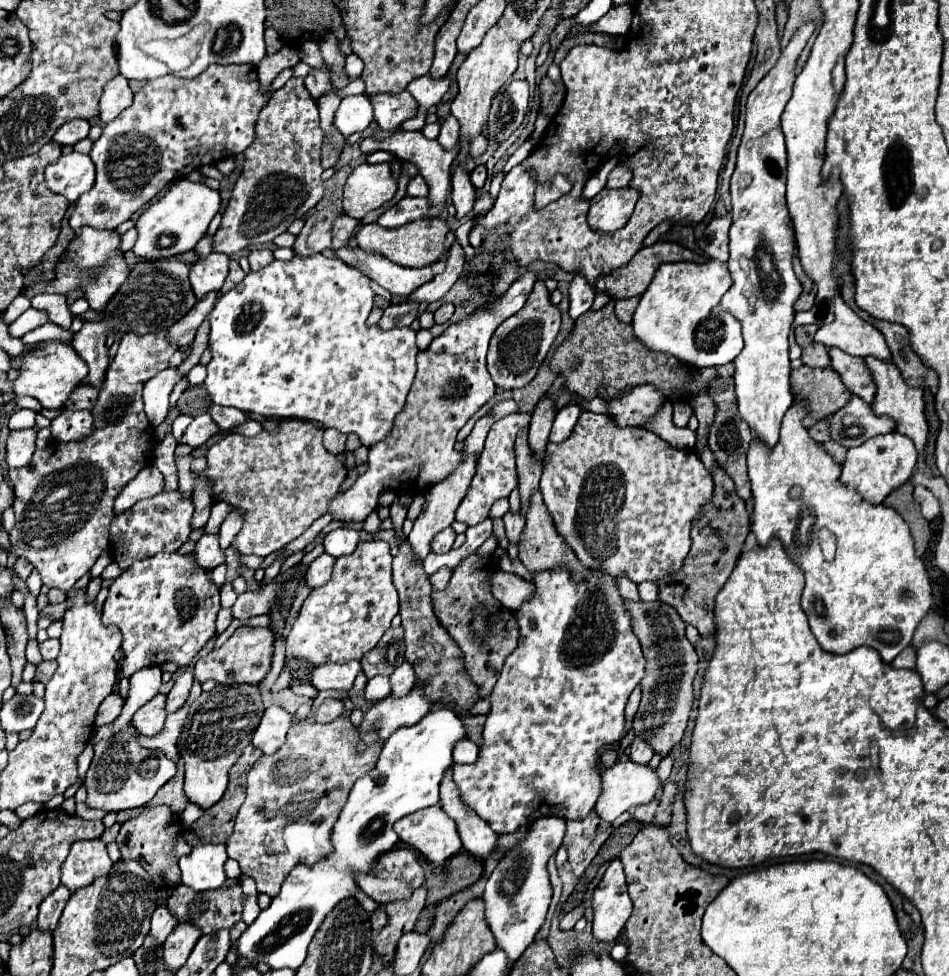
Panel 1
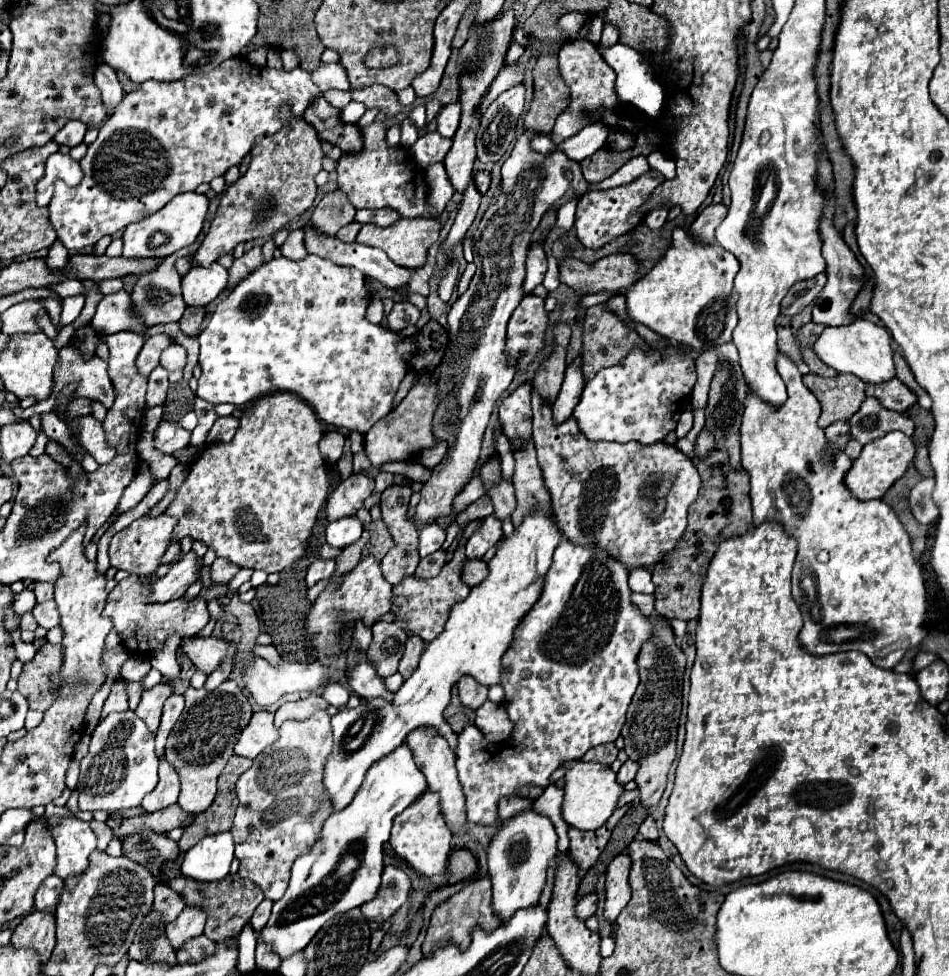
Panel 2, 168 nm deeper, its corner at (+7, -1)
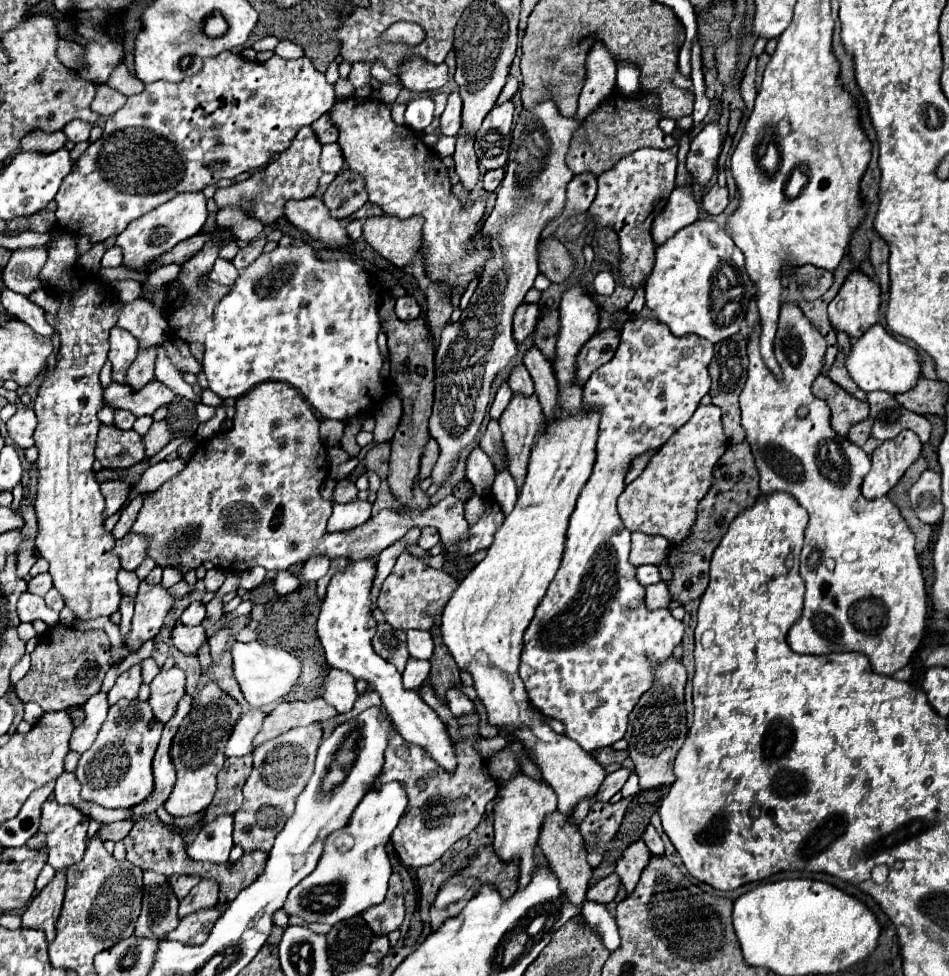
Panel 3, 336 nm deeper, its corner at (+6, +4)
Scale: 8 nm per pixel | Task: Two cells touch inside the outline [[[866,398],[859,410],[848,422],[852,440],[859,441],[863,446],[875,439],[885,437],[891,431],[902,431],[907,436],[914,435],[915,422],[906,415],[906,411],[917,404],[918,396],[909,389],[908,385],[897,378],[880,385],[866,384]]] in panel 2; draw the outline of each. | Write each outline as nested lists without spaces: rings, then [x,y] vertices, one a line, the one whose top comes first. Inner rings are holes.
[[[897,378],[880,385],[866,384],[865,393],[876,398],[884,408],[904,414],[918,402],[917,394]]]
[[[866,396],[859,410],[848,422],[852,440],[863,446],[875,439],[885,437],[891,431],[902,431],[907,436],[914,435],[915,422],[904,413],[886,409],[871,396]]]

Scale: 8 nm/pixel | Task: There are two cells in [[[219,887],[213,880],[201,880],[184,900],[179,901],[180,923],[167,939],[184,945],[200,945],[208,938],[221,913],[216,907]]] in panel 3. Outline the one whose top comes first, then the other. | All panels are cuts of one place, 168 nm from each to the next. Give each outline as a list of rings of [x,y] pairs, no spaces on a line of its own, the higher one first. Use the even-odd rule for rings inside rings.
[[[201,880],[194,886],[184,900],[179,901],[177,916],[179,919],[187,918],[199,911],[215,908],[219,887],[213,880]]]
[[[209,908],[180,919],[180,923],[173,932],[168,934],[167,939],[184,945],[200,945],[208,938],[219,916],[221,913],[217,908]]]

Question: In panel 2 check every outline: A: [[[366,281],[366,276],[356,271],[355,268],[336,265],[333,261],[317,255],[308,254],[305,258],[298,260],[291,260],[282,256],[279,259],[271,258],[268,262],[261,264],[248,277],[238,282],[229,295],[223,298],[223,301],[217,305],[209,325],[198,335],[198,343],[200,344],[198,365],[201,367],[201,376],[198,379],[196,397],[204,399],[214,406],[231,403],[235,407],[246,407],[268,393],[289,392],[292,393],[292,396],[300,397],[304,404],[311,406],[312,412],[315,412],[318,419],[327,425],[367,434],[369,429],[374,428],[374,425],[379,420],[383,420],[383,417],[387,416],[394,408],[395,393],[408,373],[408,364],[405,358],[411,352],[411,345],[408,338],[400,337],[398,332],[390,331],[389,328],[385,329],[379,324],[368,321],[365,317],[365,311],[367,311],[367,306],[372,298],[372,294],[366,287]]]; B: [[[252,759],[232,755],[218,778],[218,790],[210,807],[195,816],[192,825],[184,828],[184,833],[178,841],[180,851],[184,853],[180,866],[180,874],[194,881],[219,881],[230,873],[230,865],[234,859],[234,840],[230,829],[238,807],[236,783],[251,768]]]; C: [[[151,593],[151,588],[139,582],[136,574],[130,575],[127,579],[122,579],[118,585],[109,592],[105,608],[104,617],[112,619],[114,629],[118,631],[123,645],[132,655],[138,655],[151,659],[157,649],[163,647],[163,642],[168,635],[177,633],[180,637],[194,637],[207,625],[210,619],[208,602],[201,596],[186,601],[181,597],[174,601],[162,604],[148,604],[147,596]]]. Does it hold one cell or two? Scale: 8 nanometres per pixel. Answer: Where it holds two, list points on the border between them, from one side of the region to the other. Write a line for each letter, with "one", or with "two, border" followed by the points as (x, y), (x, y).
A: one
B: two, border (229, 831), (224, 830), (207, 834), (184, 853)
C: one

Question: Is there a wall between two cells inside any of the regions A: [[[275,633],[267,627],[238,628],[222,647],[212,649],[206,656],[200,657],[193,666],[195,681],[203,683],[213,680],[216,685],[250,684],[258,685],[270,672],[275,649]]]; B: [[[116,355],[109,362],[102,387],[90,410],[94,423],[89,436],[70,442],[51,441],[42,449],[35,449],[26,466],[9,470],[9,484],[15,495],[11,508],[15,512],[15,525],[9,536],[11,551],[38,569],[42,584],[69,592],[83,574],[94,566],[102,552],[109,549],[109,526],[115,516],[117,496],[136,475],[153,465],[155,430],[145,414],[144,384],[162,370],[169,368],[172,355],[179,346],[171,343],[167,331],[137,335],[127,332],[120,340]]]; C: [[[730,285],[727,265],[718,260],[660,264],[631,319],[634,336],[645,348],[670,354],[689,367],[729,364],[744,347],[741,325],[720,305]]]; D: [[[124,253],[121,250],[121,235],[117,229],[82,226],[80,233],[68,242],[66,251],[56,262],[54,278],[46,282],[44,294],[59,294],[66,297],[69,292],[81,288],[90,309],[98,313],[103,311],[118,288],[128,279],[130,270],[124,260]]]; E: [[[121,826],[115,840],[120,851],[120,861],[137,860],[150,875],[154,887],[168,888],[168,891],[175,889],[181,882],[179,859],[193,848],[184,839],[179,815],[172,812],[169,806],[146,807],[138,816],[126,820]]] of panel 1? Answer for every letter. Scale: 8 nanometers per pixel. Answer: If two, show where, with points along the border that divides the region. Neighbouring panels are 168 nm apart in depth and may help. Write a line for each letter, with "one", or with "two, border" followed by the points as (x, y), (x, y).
A: one
B: one
C: one
D: one
E: one

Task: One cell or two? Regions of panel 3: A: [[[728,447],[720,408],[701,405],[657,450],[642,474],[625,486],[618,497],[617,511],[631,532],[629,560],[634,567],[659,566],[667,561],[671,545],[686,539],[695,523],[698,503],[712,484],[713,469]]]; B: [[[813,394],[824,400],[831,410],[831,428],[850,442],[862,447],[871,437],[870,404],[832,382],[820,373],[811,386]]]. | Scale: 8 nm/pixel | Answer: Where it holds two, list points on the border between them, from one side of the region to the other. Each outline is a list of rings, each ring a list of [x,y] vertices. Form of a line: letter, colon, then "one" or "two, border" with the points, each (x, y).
A: two, border (631, 533), (633, 531), (640, 531), (663, 535), (671, 544)
B: two, border (868, 417), (854, 423), (847, 430), (846, 437)

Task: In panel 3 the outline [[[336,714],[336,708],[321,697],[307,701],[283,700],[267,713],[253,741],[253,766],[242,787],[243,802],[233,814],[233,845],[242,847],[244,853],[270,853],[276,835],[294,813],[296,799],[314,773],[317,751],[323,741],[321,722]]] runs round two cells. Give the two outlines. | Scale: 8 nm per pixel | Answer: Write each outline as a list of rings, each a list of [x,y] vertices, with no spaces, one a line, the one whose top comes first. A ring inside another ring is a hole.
[[[321,697],[307,701],[280,701],[276,708],[267,713],[262,728],[253,741],[253,749],[288,729],[309,726],[316,721],[321,723],[336,714],[336,708]]]
[[[320,722],[309,726],[288,729],[272,740],[253,749],[251,774],[242,787],[243,802],[233,814],[233,845],[242,847],[244,853],[262,851],[270,853],[276,835],[284,828],[296,807],[296,799],[312,777],[315,759],[323,741]]]

